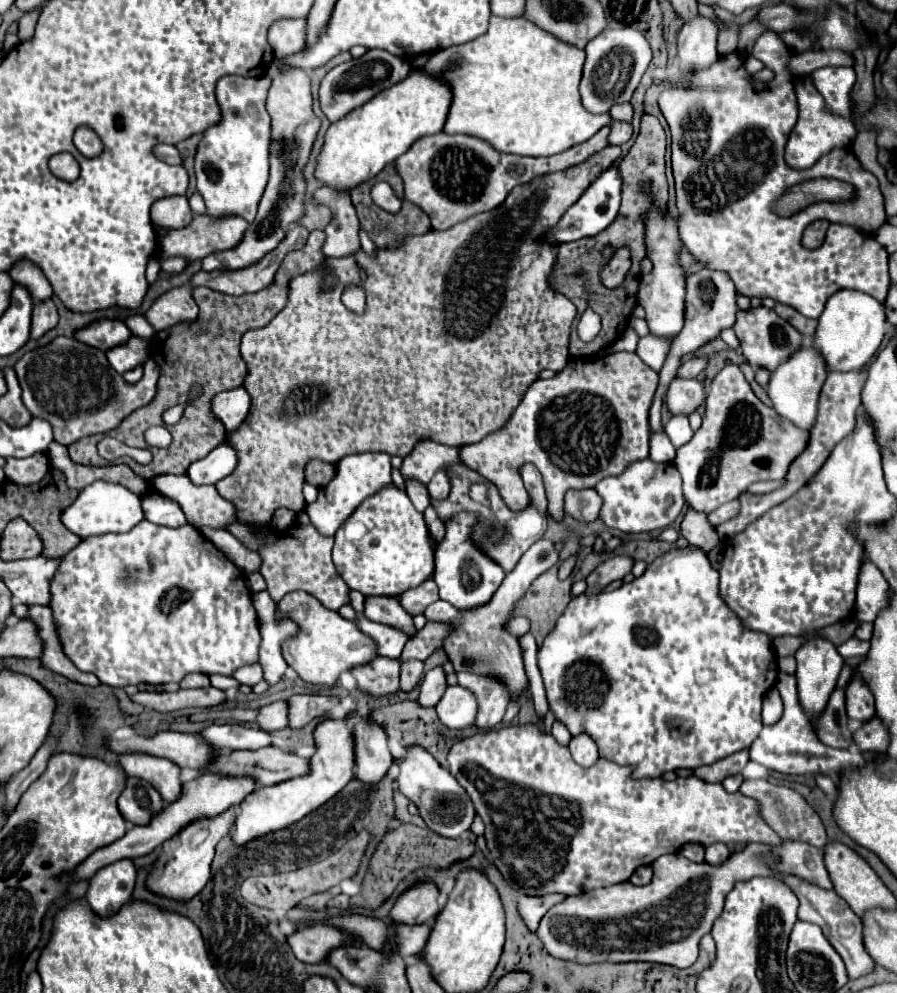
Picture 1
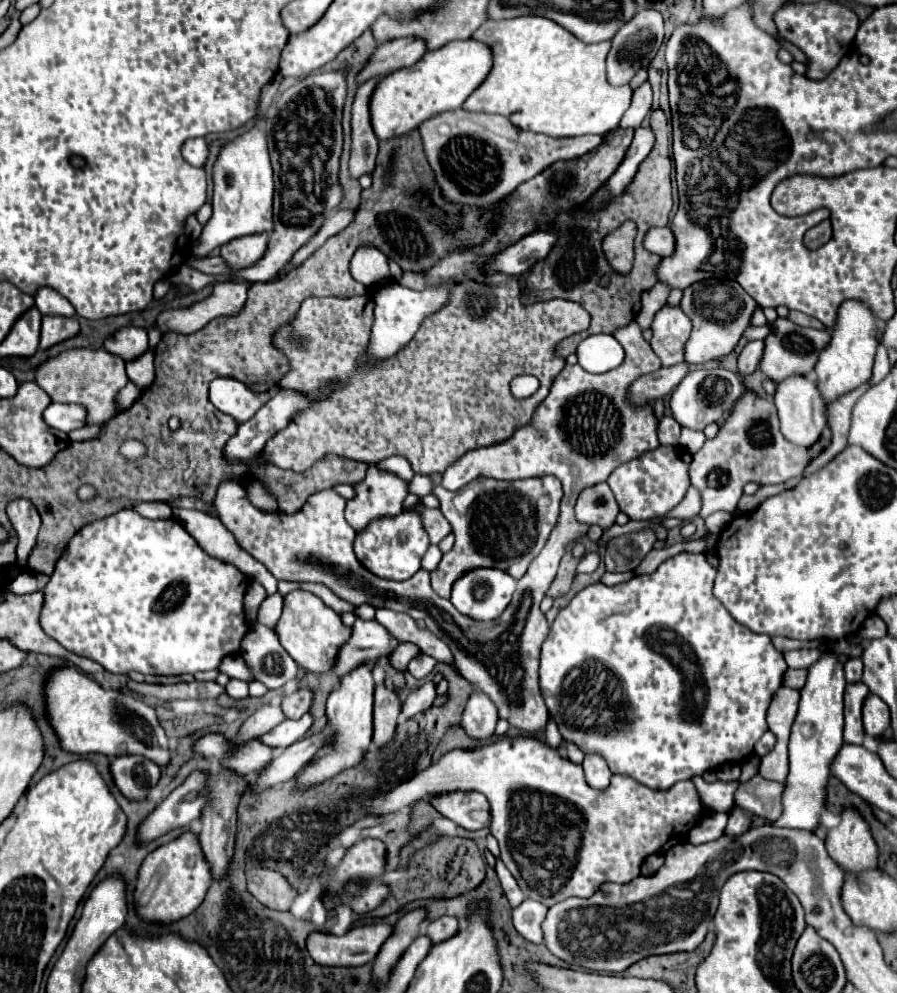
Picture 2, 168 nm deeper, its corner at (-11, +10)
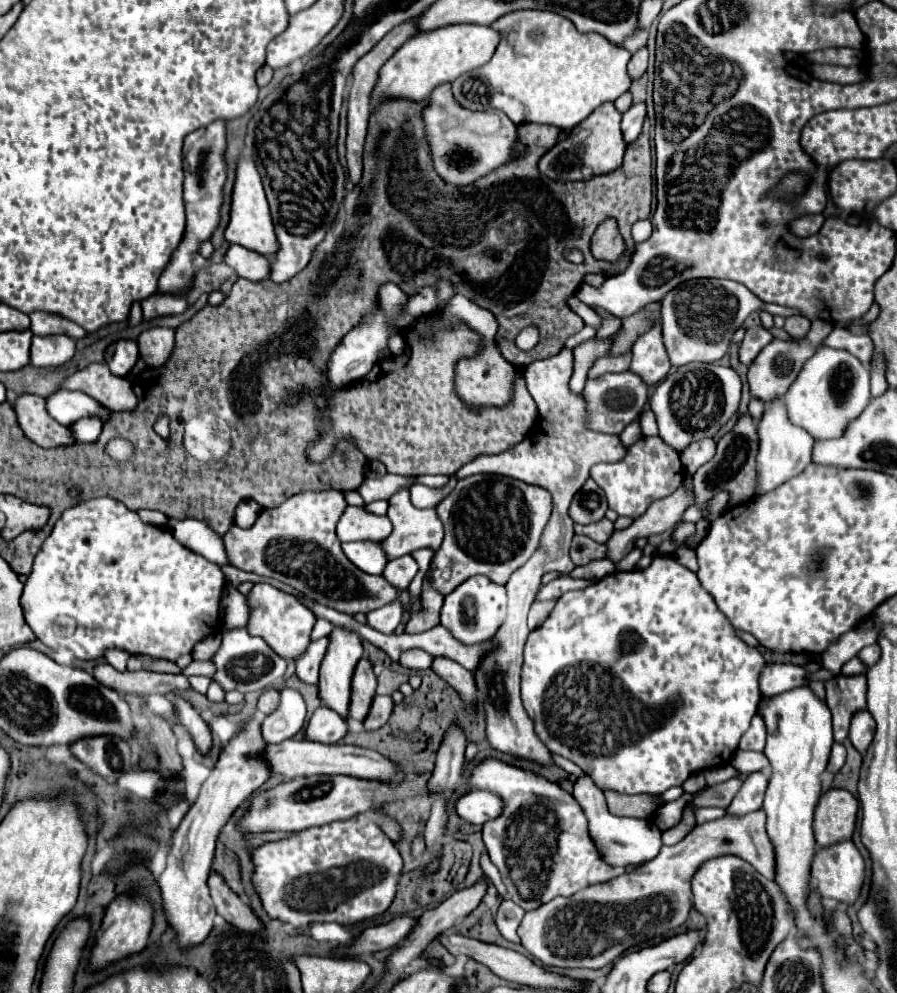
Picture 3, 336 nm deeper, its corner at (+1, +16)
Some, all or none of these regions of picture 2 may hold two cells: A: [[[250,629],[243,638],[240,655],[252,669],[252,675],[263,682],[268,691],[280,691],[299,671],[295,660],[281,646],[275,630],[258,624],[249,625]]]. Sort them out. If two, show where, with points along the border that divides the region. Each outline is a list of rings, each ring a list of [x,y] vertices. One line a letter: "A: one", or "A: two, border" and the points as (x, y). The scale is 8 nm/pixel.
A: one

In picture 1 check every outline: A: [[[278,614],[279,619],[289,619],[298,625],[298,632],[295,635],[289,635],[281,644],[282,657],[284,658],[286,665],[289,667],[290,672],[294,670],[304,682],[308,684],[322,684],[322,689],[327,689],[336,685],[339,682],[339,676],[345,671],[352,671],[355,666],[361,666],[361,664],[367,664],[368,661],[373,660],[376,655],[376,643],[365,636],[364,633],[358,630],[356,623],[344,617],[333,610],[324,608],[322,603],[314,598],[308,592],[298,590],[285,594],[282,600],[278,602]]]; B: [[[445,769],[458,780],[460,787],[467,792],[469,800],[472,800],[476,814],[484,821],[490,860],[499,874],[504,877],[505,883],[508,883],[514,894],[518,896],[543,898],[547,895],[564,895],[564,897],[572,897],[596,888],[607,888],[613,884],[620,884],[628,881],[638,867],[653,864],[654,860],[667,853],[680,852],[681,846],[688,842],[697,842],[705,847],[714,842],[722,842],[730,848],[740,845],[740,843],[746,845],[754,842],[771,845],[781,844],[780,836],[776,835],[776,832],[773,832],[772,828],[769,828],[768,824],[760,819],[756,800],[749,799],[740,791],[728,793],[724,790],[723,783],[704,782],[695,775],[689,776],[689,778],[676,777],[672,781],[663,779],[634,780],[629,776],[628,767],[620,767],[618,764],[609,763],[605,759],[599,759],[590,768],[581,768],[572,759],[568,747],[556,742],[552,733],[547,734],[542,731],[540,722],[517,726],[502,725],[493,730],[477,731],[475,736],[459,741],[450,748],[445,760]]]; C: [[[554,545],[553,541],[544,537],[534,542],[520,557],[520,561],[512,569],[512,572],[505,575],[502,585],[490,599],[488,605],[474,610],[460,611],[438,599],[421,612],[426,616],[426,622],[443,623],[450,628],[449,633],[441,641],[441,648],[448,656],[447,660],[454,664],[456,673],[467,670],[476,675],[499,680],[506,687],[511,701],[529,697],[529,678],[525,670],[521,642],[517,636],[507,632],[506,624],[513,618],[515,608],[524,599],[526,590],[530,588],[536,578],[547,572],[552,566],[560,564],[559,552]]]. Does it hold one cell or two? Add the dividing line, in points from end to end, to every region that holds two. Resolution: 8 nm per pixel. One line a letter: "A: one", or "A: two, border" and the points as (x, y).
A: one
B: one
C: one

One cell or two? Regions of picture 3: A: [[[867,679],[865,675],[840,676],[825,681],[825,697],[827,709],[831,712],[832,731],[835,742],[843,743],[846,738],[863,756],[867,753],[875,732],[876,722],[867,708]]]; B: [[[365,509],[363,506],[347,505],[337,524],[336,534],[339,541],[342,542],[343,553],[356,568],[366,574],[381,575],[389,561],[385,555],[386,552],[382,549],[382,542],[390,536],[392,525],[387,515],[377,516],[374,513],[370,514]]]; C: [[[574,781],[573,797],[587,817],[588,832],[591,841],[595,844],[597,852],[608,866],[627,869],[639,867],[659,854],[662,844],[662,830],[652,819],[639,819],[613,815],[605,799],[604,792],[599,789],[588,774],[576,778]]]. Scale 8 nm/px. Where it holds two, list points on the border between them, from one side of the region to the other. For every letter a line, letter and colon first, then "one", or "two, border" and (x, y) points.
A: two, border (867, 710), (859, 710), (850, 719), (848, 737)
B: two, border (342, 543), (357, 540), (373, 540), (381, 543)
C: one

